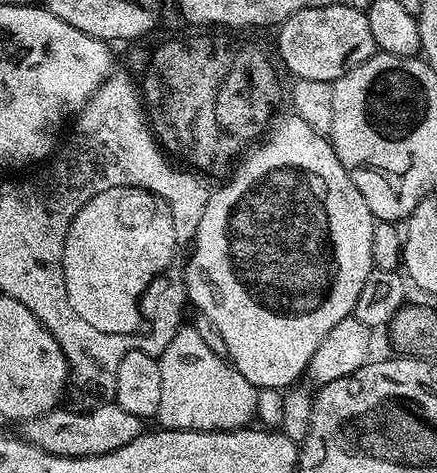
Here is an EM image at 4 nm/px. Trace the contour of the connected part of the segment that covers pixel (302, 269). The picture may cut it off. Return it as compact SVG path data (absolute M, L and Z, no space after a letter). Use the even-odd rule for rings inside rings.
M290 122L290 126L280 128L278 138L274 138L274 142L266 146L266 150L258 150L258 154L254 154L254 158L250 158L250 162L242 166L242 174L234 177L231 186L207 197L204 216L200 216L200 228L192 243L194 255L186 266L186 274L184 273L185 297L190 302L194 301L198 314L208 316L208 320L216 324L216 332L224 336L229 361L242 373L244 380L263 391L281 391L283 388L293 387L305 375L306 367L312 360L312 352L320 348L320 340L324 340L324 336L328 336L328 332L332 332L332 328L336 328L340 320L349 318L354 313L360 288L364 288L364 280L368 280L371 270L374 269L372 228L375 221L374 213L370 211L368 204L364 204L364 196L360 196L344 164L340 164L329 137L323 136L310 126L302 126L302 122Z

